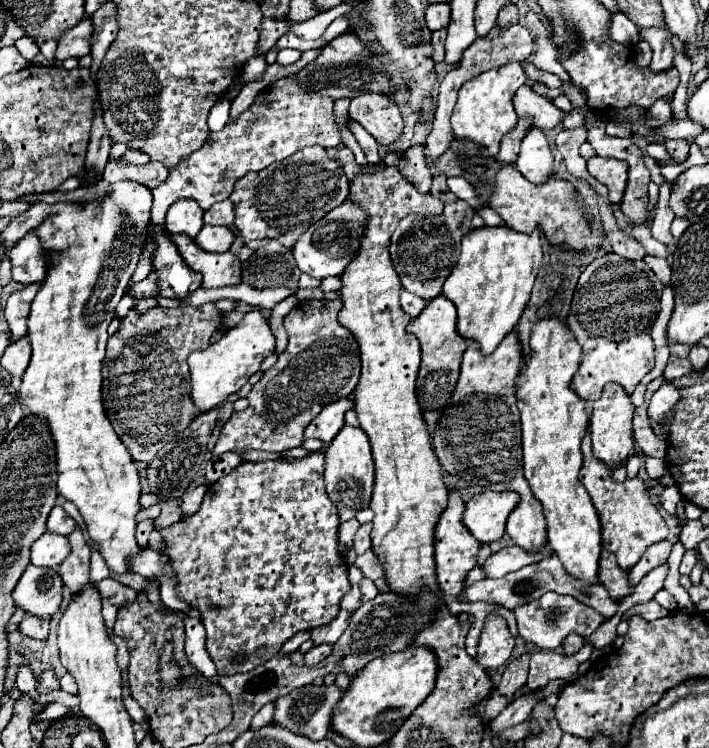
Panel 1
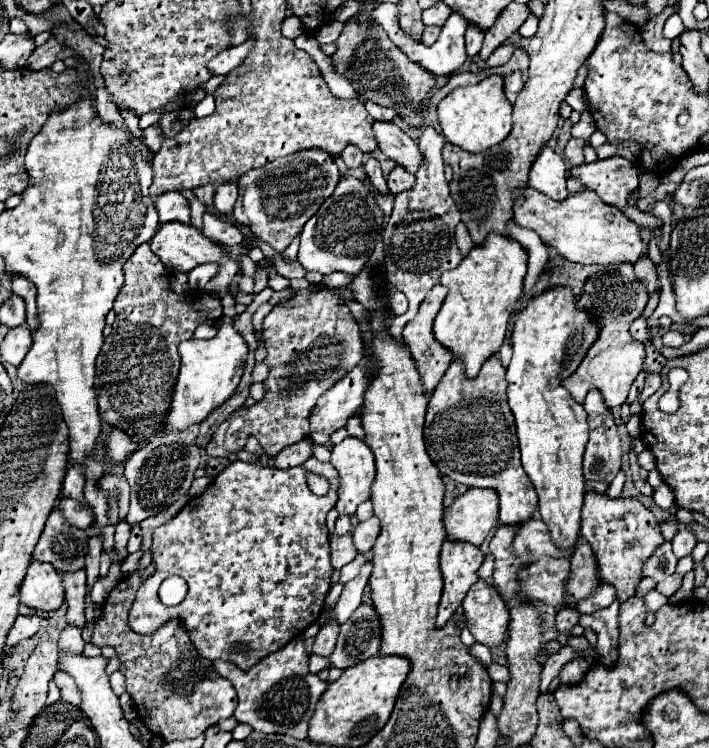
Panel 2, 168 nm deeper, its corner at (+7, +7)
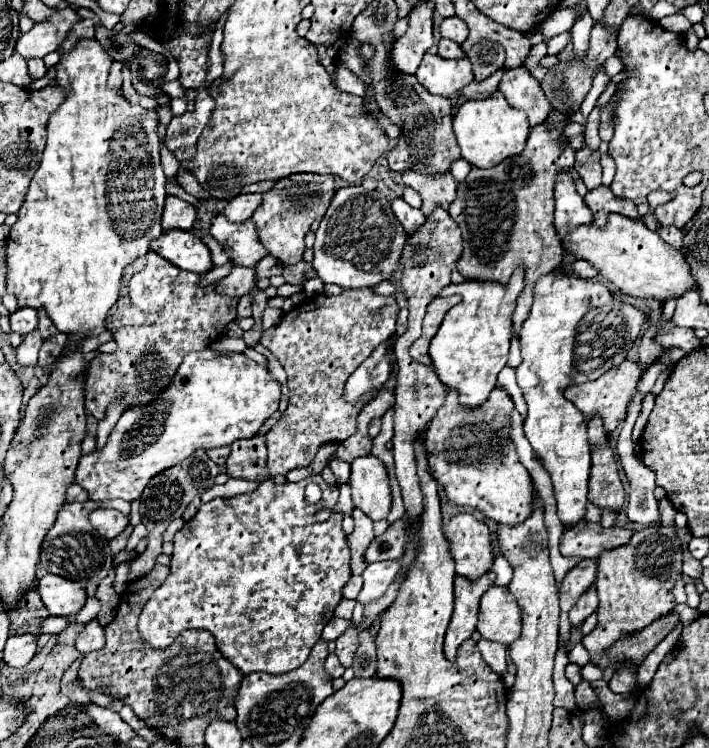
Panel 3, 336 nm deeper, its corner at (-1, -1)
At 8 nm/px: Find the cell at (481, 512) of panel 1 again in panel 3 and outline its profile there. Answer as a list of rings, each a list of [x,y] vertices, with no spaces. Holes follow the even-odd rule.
[[[460,513],[444,525],[444,537],[450,543],[456,575],[476,581],[492,567],[492,541],[490,529],[474,519],[470,513]]]

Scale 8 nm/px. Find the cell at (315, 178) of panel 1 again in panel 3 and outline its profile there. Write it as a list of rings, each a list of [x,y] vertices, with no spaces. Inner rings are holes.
[[[292,175],[282,179],[282,183],[278,181],[276,187],[268,193],[264,193],[264,203],[260,205],[260,209],[256,209],[256,213],[252,215],[252,221],[256,221],[258,233],[260,233],[260,241],[266,245],[268,253],[274,255],[276,259],[280,259],[284,265],[296,265],[302,261],[304,255],[304,235],[308,233],[312,221],[318,215],[324,215],[332,197],[334,197],[336,189],[334,189],[334,177],[324,177],[324,175]],[[296,177],[320,177],[320,185],[316,185],[312,189],[312,185],[296,185],[298,179]]]

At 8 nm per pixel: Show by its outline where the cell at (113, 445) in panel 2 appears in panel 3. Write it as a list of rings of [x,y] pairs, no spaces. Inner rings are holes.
[[[210,347],[204,351],[188,353],[180,363],[170,385],[152,403],[126,409],[118,419],[116,427],[110,431],[104,449],[80,457],[74,481],[88,491],[88,497],[92,501],[102,503],[116,497],[124,501],[134,501],[142,495],[144,487],[150,483],[154,475],[182,463],[196,449],[214,449],[232,445],[238,439],[256,437],[262,423],[274,411],[278,411],[278,401],[280,401],[280,383],[274,381],[266,367],[254,363],[242,353],[224,353],[222,357],[218,357],[218,353]]]

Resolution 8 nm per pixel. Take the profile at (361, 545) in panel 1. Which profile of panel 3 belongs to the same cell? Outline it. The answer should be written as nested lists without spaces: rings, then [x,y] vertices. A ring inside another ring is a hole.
[[[400,519],[394,525],[390,525],[384,535],[376,537],[370,543],[364,559],[366,559],[366,563],[386,561],[386,559],[392,559],[392,557],[400,559],[402,553],[404,553],[404,545],[406,545],[406,521]]]

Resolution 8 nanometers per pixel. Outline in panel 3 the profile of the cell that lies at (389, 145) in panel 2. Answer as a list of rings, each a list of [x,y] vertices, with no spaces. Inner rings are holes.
[[[402,173],[402,181],[420,193],[424,217],[428,217],[436,207],[448,211],[450,203],[456,199],[456,181],[452,175],[426,177],[422,173]]]

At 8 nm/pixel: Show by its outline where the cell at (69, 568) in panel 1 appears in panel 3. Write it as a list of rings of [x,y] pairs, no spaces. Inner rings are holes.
[[[92,619],[90,623],[84,625],[82,633],[78,635],[78,639],[76,639],[76,649],[78,649],[82,655],[86,655],[86,653],[92,653],[92,651],[102,649],[104,643],[106,643],[106,639],[104,639],[104,629],[100,627],[100,623],[98,623],[96,619]]]

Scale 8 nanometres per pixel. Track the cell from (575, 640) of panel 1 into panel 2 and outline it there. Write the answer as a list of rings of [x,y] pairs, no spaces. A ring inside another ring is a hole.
[[[562,607],[556,615],[556,627],[560,633],[568,633],[578,623],[580,613],[574,607]]]

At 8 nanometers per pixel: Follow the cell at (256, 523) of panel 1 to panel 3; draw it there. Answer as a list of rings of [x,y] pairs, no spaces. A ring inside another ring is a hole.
[[[320,475],[280,485],[266,479],[252,493],[204,503],[194,519],[174,535],[170,575],[140,615],[138,627],[144,641],[156,649],[164,649],[186,629],[206,629],[216,637],[222,655],[244,675],[282,675],[300,667],[320,641],[322,629],[332,619],[336,605],[342,601],[342,589],[352,575],[350,547],[342,531],[342,513],[334,513],[326,521],[316,519],[318,511],[334,509],[336,503],[338,489],[328,487]],[[308,483],[322,487],[318,505],[304,499]]]

